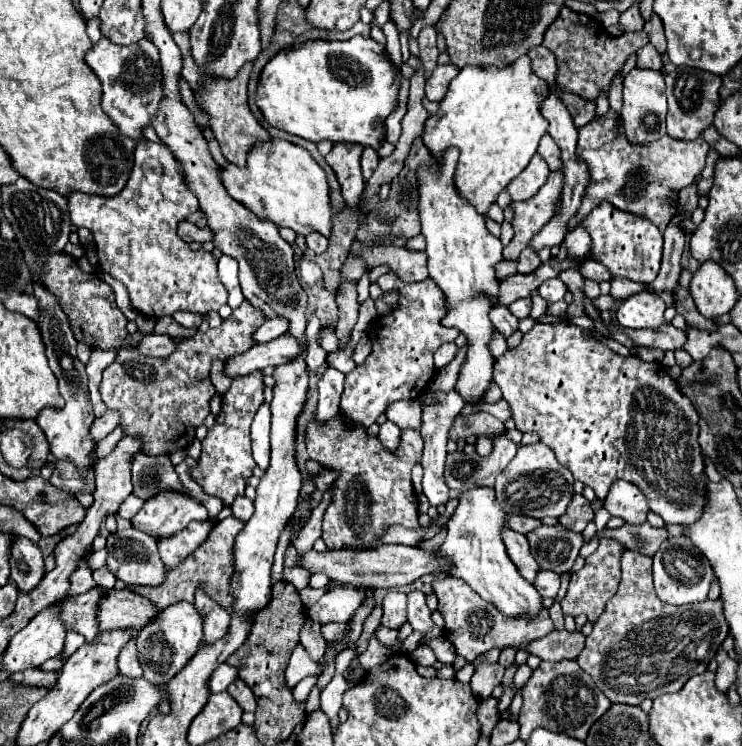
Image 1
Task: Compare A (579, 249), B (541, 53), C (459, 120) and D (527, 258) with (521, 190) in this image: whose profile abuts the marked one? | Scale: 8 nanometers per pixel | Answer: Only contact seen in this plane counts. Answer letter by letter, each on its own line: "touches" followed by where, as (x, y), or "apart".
A: apart
B: apart
C: touches (521, 171)
D: apart

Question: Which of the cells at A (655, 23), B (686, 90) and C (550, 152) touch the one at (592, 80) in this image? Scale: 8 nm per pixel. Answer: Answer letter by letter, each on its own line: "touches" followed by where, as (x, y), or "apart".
A: touches (646, 34)
B: apart
C: apart

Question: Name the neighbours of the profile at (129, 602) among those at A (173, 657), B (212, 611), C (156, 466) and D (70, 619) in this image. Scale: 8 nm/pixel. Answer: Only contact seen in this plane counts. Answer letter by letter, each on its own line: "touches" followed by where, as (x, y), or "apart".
A: touches (148, 621)
B: apart
C: apart
D: touches (95, 610)

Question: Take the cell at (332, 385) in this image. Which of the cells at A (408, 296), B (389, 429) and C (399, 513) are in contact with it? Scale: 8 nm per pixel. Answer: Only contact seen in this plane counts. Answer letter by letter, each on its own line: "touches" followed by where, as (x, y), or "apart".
A: touches (341, 392)
B: apart
C: touches (326, 419)

